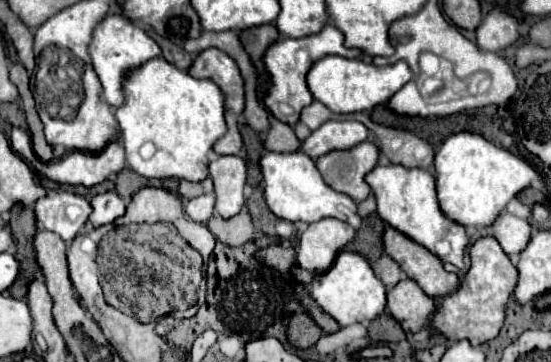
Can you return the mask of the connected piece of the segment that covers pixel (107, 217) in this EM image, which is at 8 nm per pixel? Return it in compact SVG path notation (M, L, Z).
M109 190L105 194L97 194L91 200L93 212L89 216L89 222L97 228L103 224L111 224L115 222L119 216L125 214L125 202L119 198L119 194L115 190Z

